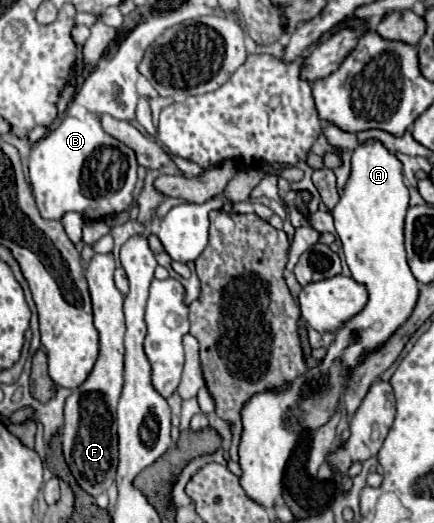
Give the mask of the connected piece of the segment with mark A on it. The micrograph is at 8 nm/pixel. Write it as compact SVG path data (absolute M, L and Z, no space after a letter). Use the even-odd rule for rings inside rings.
M378 139L360 143L352 153L352 171L340 195L340 201L332 209L334 227L342 241L342 251L352 277L366 285L368 303L360 315L352 317L330 345L328 355L318 367L292 381L286 391L266 391L254 395L242 409L244 433L240 441L240 485L248 497L256 499L264 507L272 507L282 495L282 477L288 457L292 455L300 425L304 429L316 429L328 421L328 415L336 409L344 393L348 371L360 363L364 351L380 347L392 331L396 331L404 319L412 313L418 299L418 281L414 279L404 251L404 215L408 209L408 187L404 185L402 163L390 153ZM300 419L300 425L298 425Z

